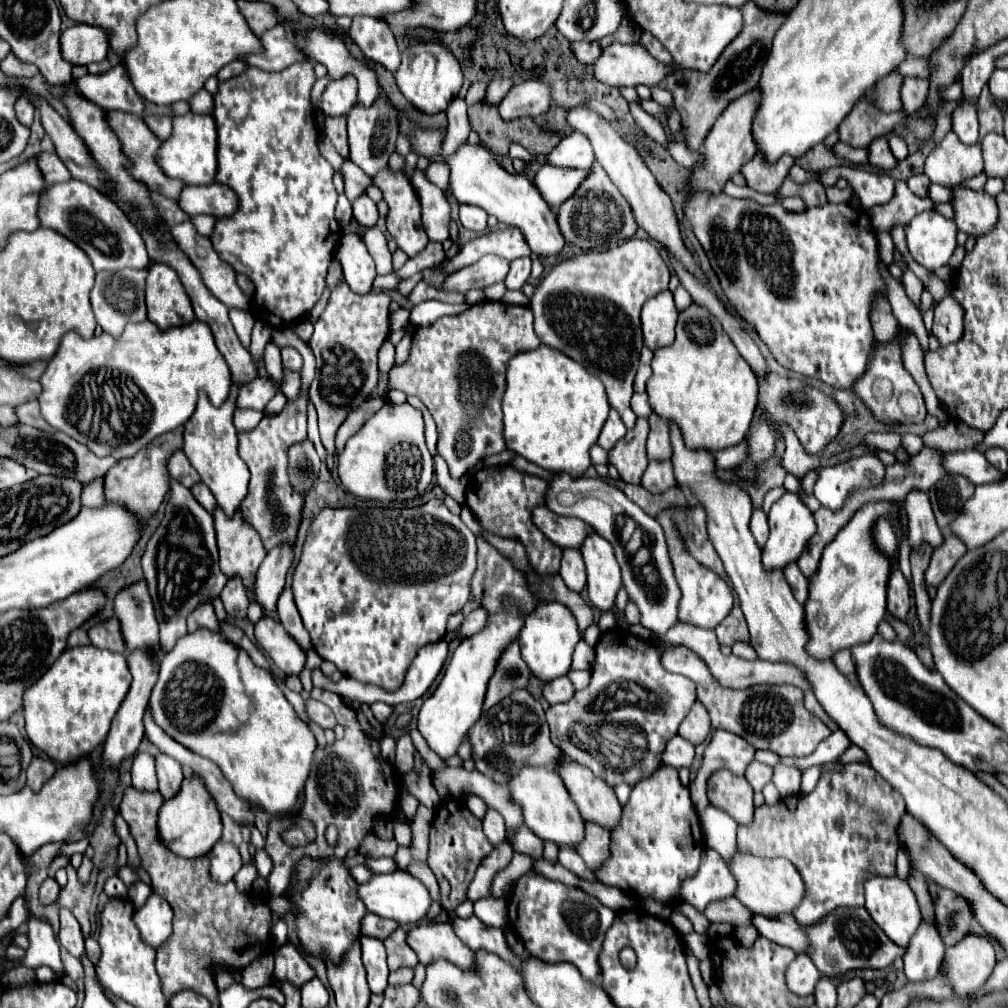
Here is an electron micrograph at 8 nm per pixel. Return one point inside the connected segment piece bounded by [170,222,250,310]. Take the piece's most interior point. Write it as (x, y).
(219, 278)

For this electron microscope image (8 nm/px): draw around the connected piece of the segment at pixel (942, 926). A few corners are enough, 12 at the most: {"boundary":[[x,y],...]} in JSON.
{"boundary":[[930,882],[944,944],[968,934],[970,906],[952,890]]}

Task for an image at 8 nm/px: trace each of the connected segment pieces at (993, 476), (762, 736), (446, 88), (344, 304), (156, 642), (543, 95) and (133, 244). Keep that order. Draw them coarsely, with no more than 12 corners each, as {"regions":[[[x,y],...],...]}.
{"regions":[[[976,450],[942,452],[946,474],[974,486],[1002,480]],[[684,646],[668,672],[696,682],[712,728],[808,756],[832,730],[796,686],[726,690]],[[448,48],[402,52],[396,84],[424,114],[448,108],[462,70]],[[346,282],[308,342],[310,398],[328,458],[378,382],[390,296]],[[146,580],[114,600],[128,650],[160,652]],[[526,80],[498,104],[504,120],[536,118],[550,108],[550,86]],[[80,180],[48,186],[44,228],[86,252],[96,272],[146,268],[124,212]]]}

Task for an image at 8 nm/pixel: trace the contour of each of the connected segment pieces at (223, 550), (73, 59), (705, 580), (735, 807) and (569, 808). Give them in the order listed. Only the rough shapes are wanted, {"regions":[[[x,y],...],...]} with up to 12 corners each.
{"regions":[[[214,510],[220,570],[242,578],[254,600],[254,574],[266,558],[256,530],[236,512]],[[74,24],[60,36],[72,66],[102,62],[108,36],[102,28]],[[664,510],[668,540],[682,592],[678,622],[714,630],[730,614],[734,594],[712,570],[684,550]],[[730,770],[706,782],[712,806],[738,824],[754,818],[752,786]],[[552,768],[508,782],[524,826],[574,848],[584,820]]]}

